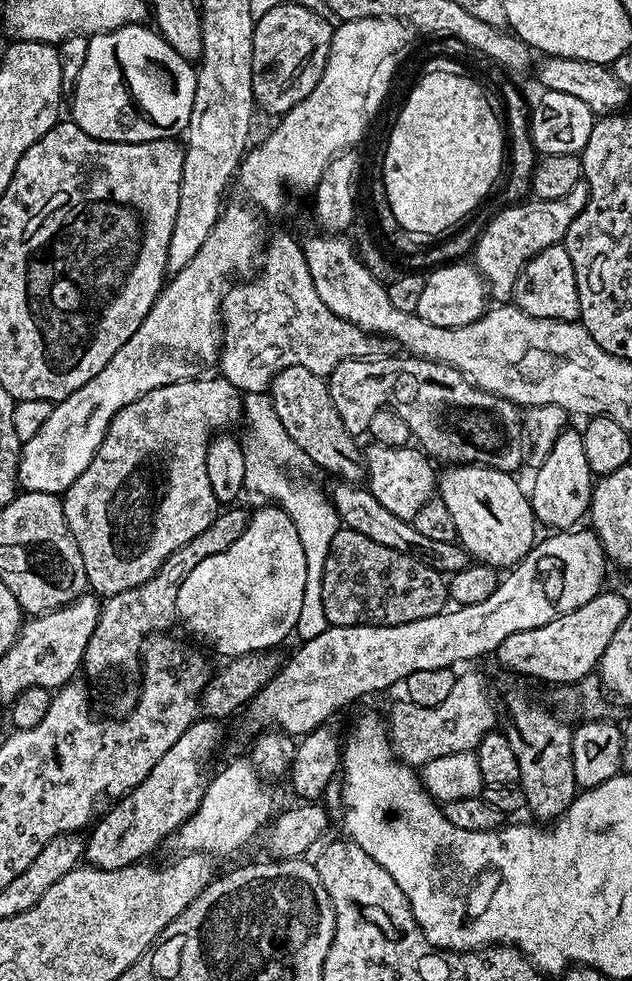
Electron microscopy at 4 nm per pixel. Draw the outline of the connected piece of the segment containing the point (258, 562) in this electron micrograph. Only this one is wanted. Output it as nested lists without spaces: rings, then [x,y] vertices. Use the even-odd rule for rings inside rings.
[[[264,506],[268,508],[260,508],[257,512],[253,511],[248,518],[246,530],[242,530],[242,534],[238,538],[238,542],[234,542],[225,552],[214,554],[210,558],[206,558],[206,562],[198,562],[198,566],[194,566],[194,570],[190,570],[190,574],[186,574],[186,582],[182,582],[182,590],[178,590],[178,602],[176,603],[176,614],[179,623],[185,624],[190,631],[196,636],[204,636],[204,640],[223,658],[235,658],[243,656],[249,652],[267,652],[272,644],[280,644],[284,640],[284,636],[292,636],[296,623],[298,622],[298,610],[300,609],[300,596],[306,590],[306,553],[302,550],[302,538],[298,538],[298,526],[292,524],[290,514],[286,514],[283,508],[279,506]]]

